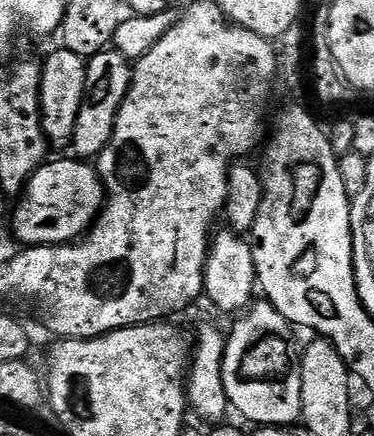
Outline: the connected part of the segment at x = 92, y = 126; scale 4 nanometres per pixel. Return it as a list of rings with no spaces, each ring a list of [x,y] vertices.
[[[104,50],[87,60],[87,77],[81,110],[77,114],[77,126],[71,139],[70,147],[75,148],[74,155],[84,162],[91,162],[105,150],[109,138],[115,129],[117,114],[121,102],[131,85],[132,65],[124,56],[114,50]]]

